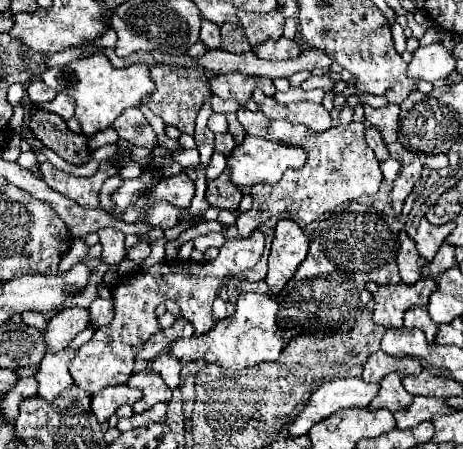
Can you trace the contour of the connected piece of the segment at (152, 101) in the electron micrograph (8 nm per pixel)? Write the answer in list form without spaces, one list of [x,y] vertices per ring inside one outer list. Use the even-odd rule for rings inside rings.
[[[156,65],[150,69],[156,91],[148,99],[148,109],[156,113],[166,125],[174,125],[180,131],[194,131],[196,113],[202,107],[204,99],[210,95],[208,79],[214,73],[208,73],[200,67],[174,67],[174,65]]]

